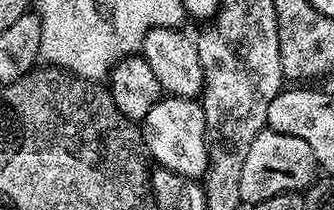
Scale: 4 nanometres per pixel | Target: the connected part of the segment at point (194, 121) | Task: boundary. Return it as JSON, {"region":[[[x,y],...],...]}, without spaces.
{"region":[[[166,96],[157,101],[150,107],[140,121],[139,132],[141,143],[147,152],[147,155],[157,161],[156,164],[168,171],[174,171],[175,174],[182,175],[184,178],[198,180],[208,169],[208,147],[204,139],[205,136],[205,112],[203,105],[191,98],[178,98],[176,96]]]}

